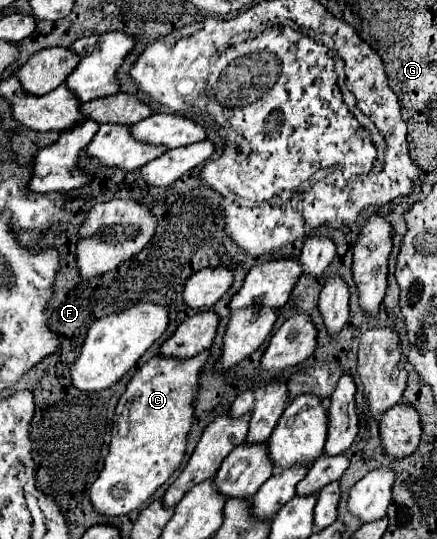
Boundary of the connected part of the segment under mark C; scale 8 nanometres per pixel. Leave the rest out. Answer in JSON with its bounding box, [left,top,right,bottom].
[90,351,208,519]

